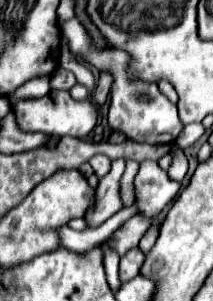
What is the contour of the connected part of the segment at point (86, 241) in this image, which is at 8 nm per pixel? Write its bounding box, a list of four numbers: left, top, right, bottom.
[58,204,138,252]

